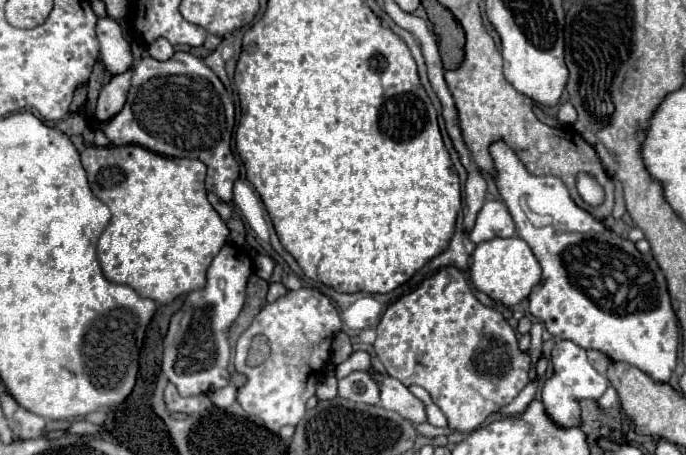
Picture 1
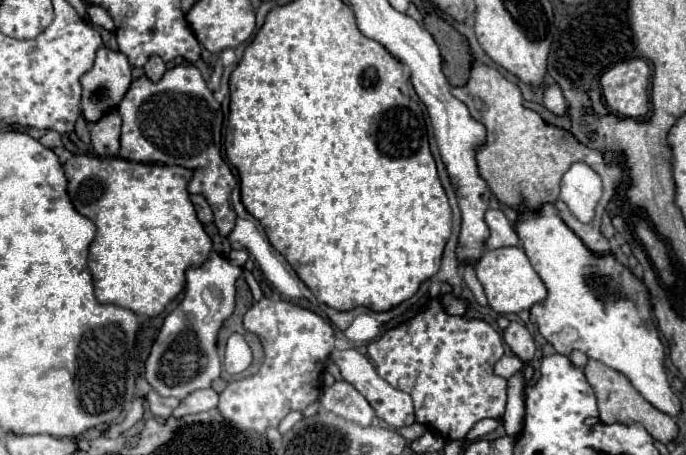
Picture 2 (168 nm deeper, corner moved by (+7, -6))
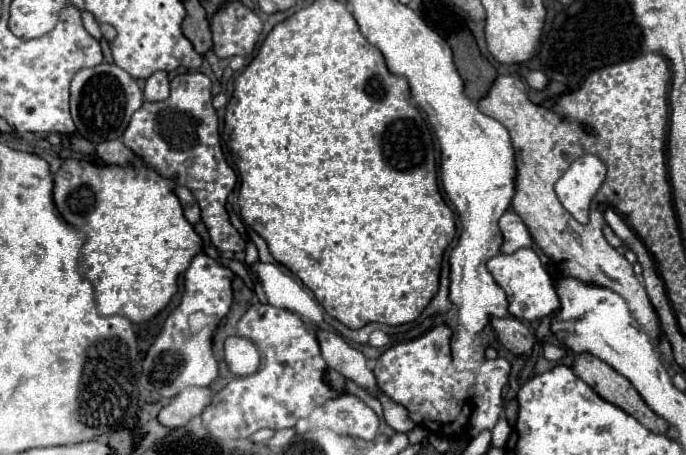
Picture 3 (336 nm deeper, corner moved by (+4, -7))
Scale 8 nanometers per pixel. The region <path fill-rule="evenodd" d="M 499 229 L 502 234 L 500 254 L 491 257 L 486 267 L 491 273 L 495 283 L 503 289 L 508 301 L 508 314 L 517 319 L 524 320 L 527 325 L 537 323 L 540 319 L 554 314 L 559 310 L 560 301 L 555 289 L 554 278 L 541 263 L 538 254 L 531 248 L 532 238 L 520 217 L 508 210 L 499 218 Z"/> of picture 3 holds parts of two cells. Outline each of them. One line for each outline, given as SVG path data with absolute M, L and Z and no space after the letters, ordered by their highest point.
M509 209L499 218L498 226L502 234L500 253L510 254L522 248L532 247L533 240L527 226L512 210Z
M522 248L515 253L500 253L487 261L486 267L495 283L503 289L508 301L508 314L524 320L527 325L537 323L540 319L554 314L559 310L560 301L555 289L554 278L541 263L538 254L530 248Z

